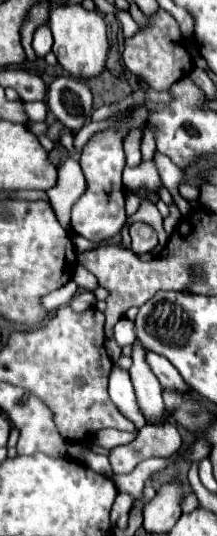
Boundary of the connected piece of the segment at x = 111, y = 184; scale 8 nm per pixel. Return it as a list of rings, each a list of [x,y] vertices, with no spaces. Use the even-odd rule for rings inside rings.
[[[100,131],[96,133],[86,147],[82,149],[82,171],[88,173],[88,189],[86,193],[72,205],[72,229],[74,233],[90,239],[104,241],[120,233],[126,223],[124,213],[124,185],[122,185],[122,169],[124,169],[124,149],[122,149],[122,133],[120,131]]]

